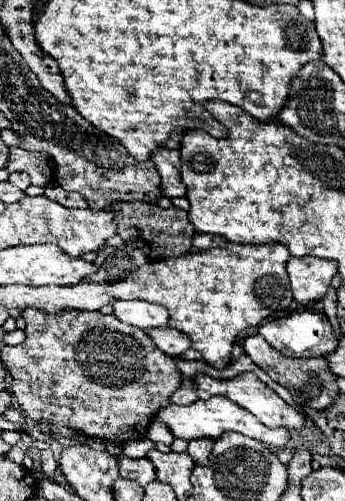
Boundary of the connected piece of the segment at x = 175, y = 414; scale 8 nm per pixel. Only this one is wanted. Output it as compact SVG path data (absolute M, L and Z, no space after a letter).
M214 397L208 401L198 399L192 405L184 405L184 407L182 405L166 405L158 411L156 419L166 423L176 439L184 439L184 441L192 441L192 439L200 439L200 437L218 439L224 431L238 431L242 435L248 435L252 439L258 439L258 441L264 441L268 445L276 445L278 449L282 449L282 447L286 447L286 443L290 439L290 435L286 435L286 431L266 427L254 415L250 415L246 409L238 407L234 401L230 401L226 397Z

